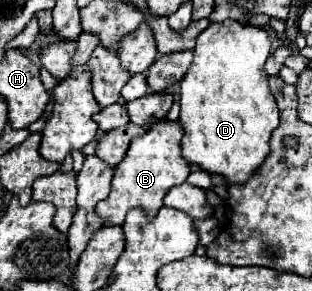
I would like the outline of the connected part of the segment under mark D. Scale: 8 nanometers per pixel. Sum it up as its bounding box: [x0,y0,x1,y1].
[180,22,280,184]

